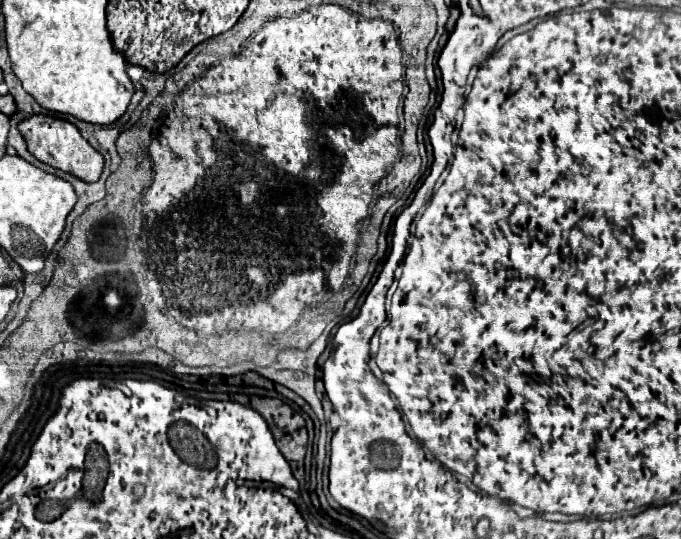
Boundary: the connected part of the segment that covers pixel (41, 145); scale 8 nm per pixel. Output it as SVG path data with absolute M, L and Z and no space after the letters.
M30 116L20 122L20 132L26 138L28 150L44 164L58 168L62 172L68 172L84 182L98 182L102 168L104 168L104 156L90 146L86 138L78 132L78 128L66 120L54 118L54 116Z

